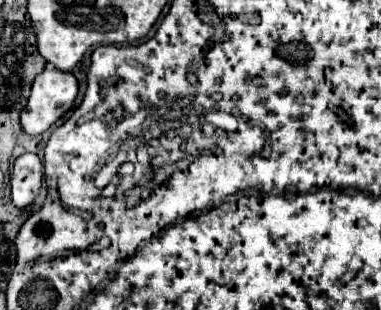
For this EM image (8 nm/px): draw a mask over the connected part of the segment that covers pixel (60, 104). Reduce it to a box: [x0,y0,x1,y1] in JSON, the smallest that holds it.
[20,68,78,136]

